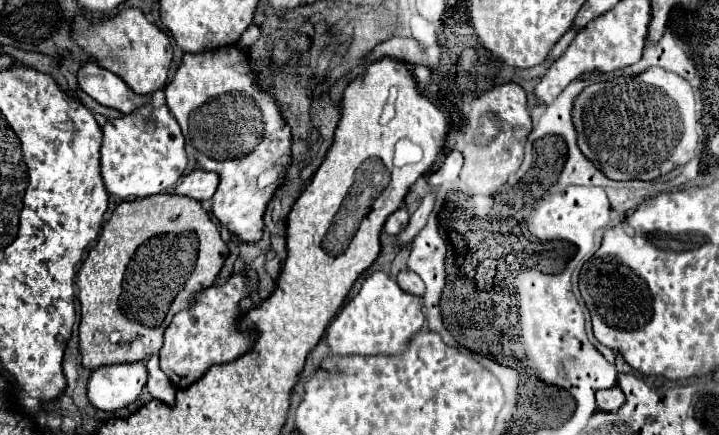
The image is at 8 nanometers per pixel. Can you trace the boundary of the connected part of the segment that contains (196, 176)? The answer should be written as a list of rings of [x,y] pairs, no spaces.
[[[197,169],[197,171],[191,171],[189,175],[183,177],[183,181],[175,187],[175,193],[205,201],[205,199],[213,197],[217,185],[219,185],[219,177],[215,173],[207,173],[207,171]]]

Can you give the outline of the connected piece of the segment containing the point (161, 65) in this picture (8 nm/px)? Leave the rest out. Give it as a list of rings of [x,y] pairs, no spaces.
[[[125,9],[117,17],[99,25],[89,25],[83,17],[79,17],[75,21],[75,39],[101,67],[119,75],[131,91],[149,95],[157,89],[165,89],[173,57],[171,41],[167,41],[169,37],[157,25],[149,23],[145,15],[137,15],[137,9]]]

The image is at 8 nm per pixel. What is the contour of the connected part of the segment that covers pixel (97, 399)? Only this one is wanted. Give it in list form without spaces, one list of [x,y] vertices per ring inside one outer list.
[[[143,363],[105,365],[91,373],[87,397],[101,411],[117,411],[139,399],[147,379],[149,373]]]

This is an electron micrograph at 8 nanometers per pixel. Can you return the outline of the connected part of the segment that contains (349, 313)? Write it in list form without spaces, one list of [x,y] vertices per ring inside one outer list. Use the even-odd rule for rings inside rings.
[[[375,271],[363,281],[361,291],[337,313],[325,333],[325,343],[333,357],[397,355],[409,347],[409,341],[417,331],[421,331],[423,323],[425,315],[421,311],[421,297],[403,291],[383,271]]]

